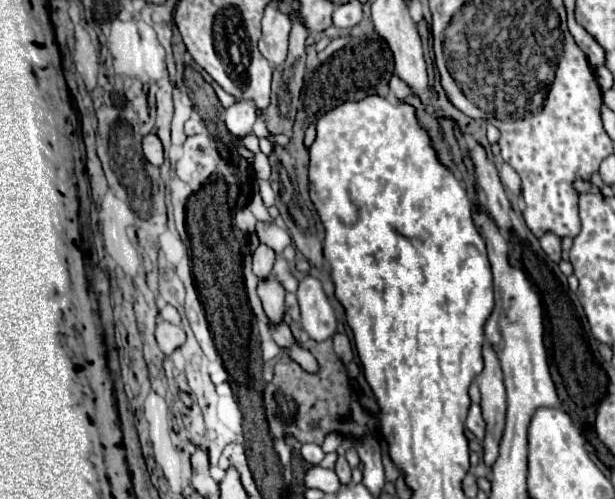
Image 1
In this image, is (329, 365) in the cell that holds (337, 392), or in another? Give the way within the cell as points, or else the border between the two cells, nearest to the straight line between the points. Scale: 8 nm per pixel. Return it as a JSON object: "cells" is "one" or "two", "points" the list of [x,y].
{"cells":"one","points":[[336,379]]}

